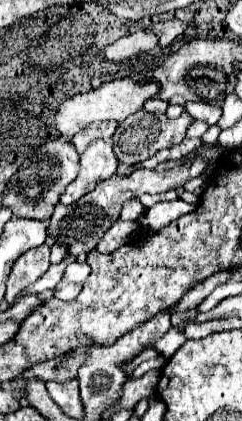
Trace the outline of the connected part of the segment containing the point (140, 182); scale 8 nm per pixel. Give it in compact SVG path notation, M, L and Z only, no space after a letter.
M213 145L211 149L205 149L201 153L197 153L193 159L187 159L183 165L175 167L175 169L167 169L167 171L135 171L129 177L119 177L113 175L101 183L97 183L97 187L87 193L85 197L81 197L75 205L63 205L59 203L49 219L49 239L55 243L65 243L69 245L71 251L93 251L97 247L97 243L103 239L105 231L119 219L119 211L121 205L133 197L139 197L143 193L165 193L169 189L177 189L183 187L189 179L197 177L203 173L203 169L207 167L209 161L217 159L221 155L221 147Z

